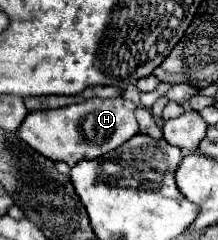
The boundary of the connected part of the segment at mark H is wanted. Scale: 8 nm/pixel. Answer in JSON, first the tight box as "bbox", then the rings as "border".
{"bbox":[18,98,138,166],"border":[[[92,98],[82,104],[72,104],[56,110],[36,110],[26,116],[18,130],[18,136],[42,156],[74,166],[80,160],[98,158],[138,134],[134,110],[134,102],[126,98]]]}

